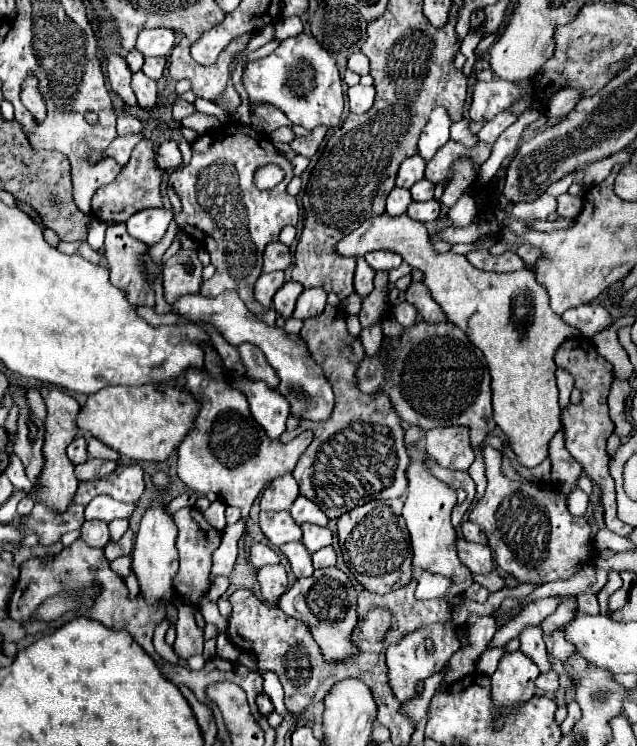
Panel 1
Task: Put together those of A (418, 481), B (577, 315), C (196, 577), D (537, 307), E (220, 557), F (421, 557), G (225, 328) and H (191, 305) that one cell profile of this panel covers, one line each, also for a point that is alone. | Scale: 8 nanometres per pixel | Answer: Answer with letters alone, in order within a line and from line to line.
A F
B
C
D
E
G H

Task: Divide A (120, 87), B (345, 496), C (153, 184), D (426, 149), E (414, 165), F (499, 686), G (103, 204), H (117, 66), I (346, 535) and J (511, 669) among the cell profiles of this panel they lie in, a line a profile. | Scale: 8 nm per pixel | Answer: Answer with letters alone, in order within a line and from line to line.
A H
B
C G
D
E
F J
I

